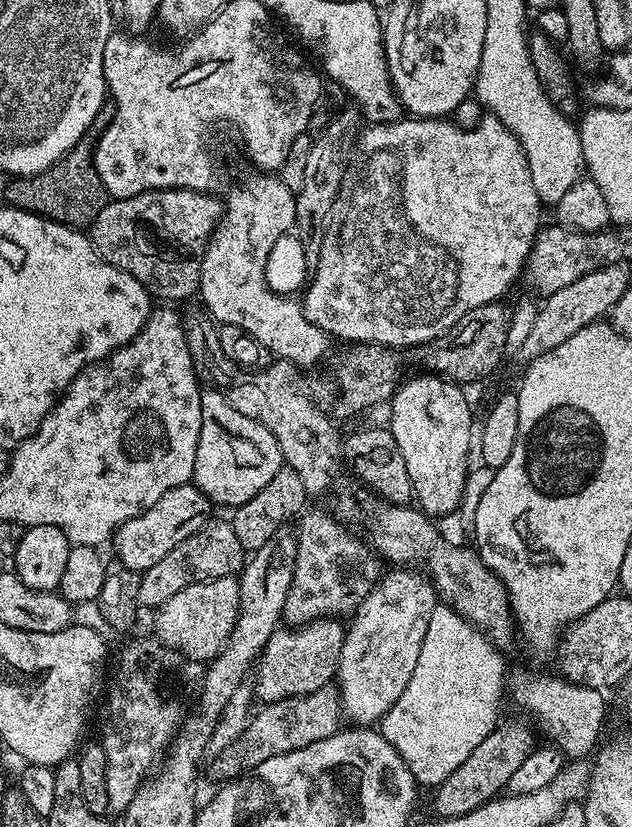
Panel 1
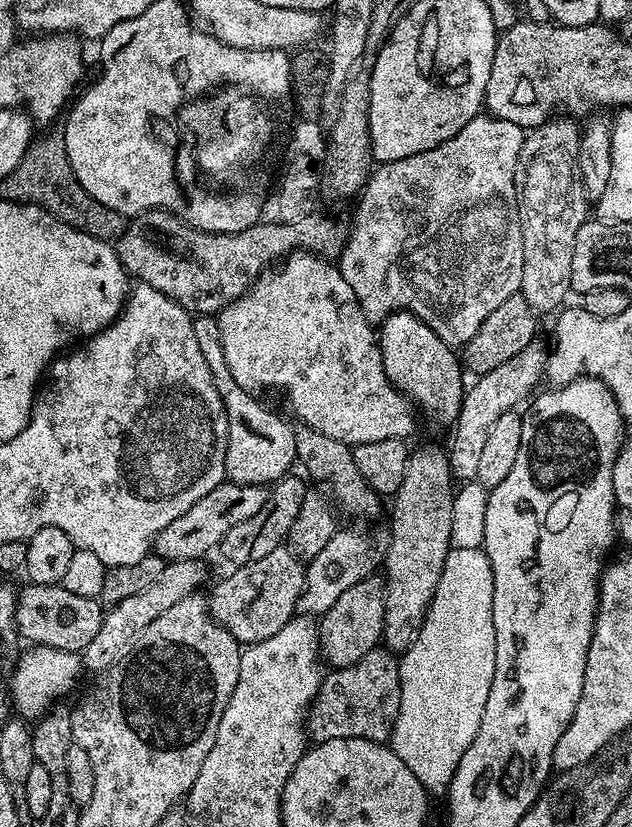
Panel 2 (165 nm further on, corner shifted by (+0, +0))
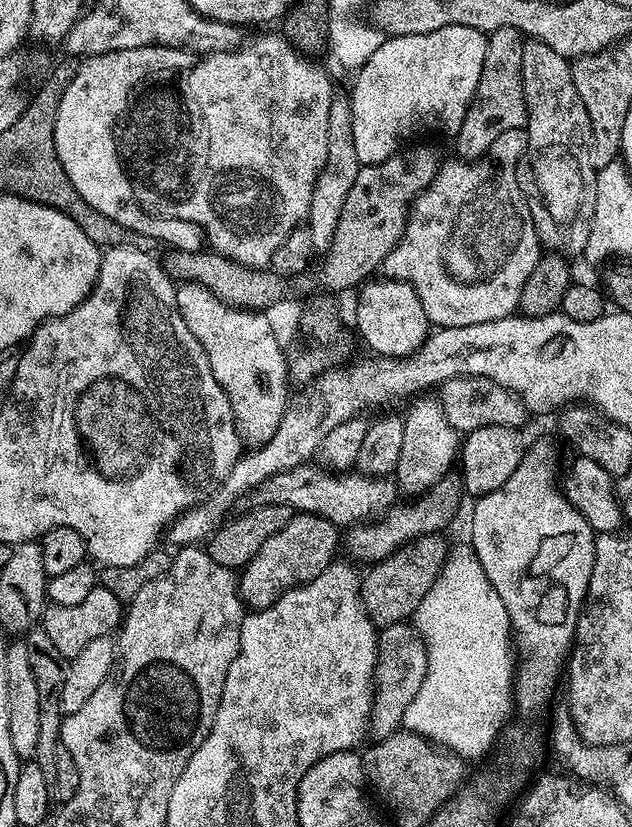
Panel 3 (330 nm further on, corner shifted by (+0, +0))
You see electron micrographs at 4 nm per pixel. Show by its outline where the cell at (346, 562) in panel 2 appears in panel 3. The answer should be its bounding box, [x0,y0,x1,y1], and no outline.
[345,472,464,564]

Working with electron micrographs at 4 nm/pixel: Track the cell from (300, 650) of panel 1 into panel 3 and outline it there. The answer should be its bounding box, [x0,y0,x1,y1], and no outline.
[362,534,450,629]

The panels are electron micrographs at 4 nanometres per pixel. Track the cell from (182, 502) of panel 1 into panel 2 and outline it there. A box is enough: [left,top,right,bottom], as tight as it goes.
[154,482,268,562]

